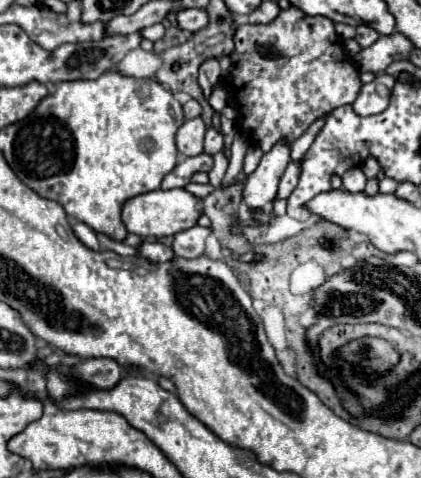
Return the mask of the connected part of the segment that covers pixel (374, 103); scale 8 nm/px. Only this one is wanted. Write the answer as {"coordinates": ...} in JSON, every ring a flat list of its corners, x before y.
{"coordinates":[[380,73,374,81,362,85,356,101,352,103,354,111,358,115,382,113,388,107,388,101,390,101,390,93,392,93,394,83,396,83,396,79,392,75]]}

